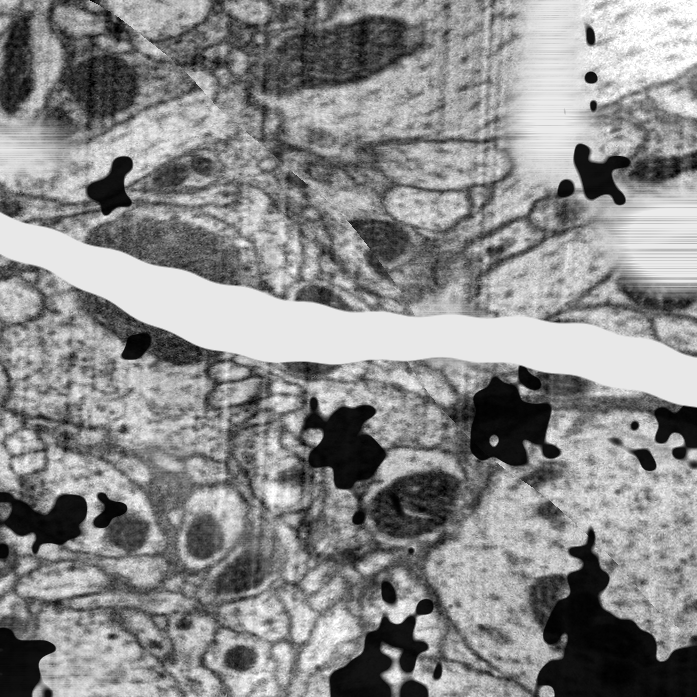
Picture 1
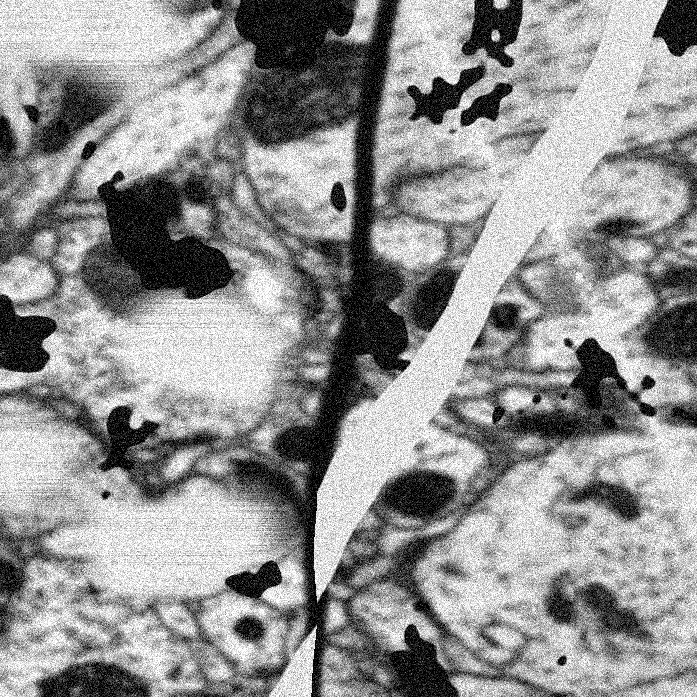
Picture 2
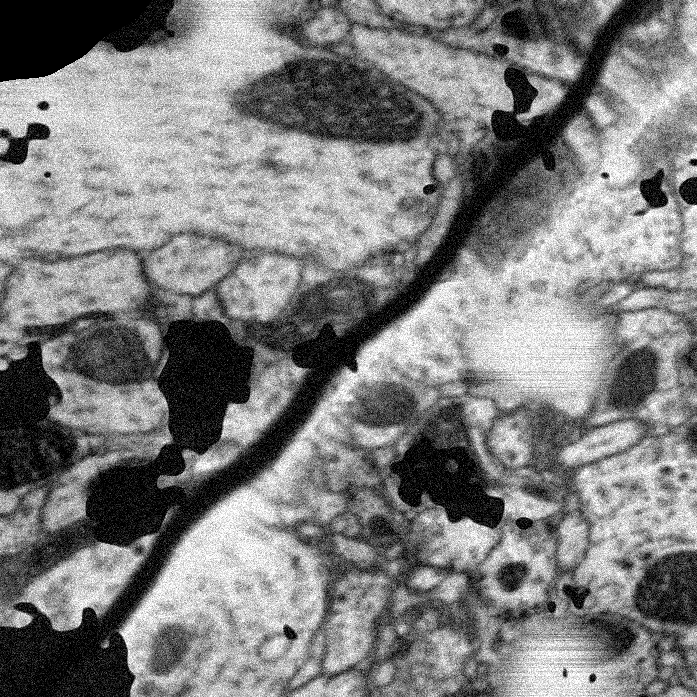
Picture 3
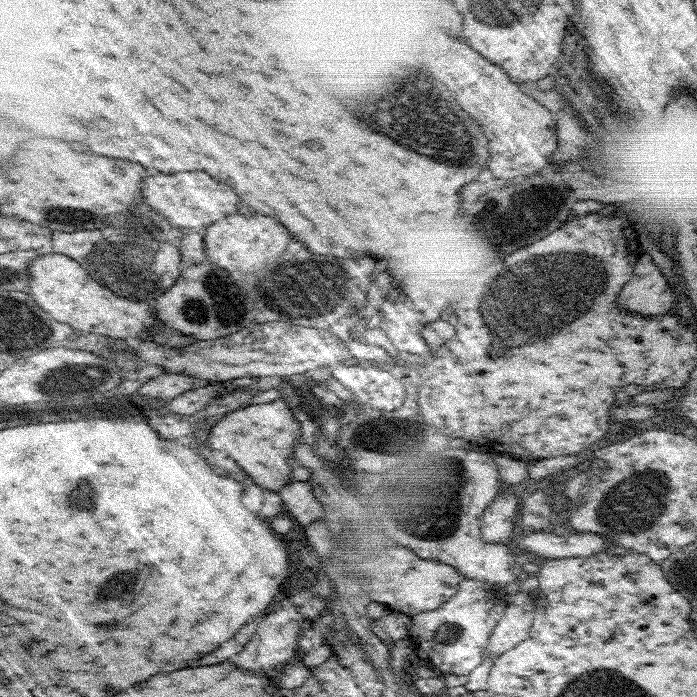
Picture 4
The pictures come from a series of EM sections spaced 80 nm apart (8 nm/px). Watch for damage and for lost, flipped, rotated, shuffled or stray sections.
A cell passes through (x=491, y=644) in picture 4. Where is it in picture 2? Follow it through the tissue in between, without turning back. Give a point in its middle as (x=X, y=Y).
(x=179, y=617)

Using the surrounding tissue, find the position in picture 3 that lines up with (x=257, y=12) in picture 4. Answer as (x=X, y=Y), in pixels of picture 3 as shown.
(x=174, y=65)

